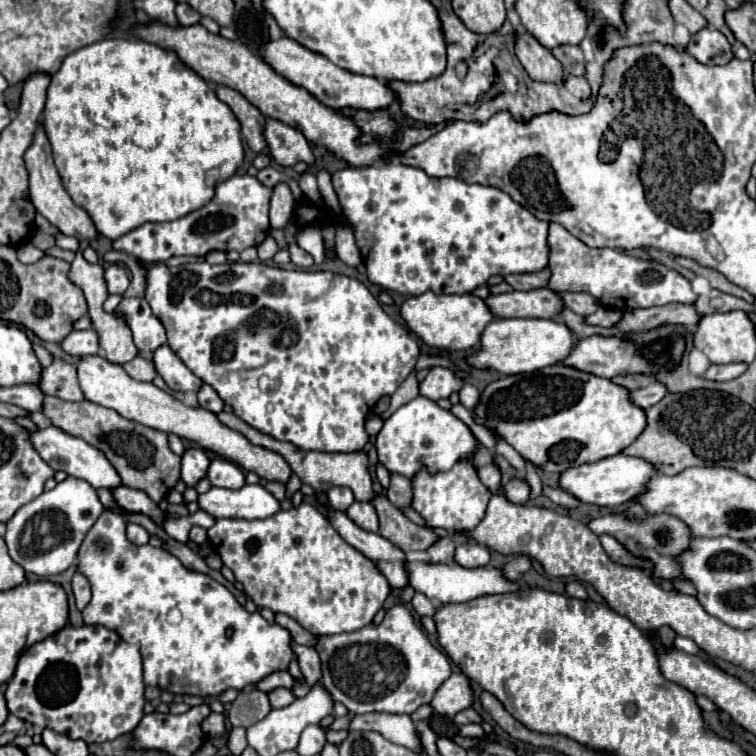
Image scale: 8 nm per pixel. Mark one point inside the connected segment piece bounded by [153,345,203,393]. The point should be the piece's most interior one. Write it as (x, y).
(175, 374)

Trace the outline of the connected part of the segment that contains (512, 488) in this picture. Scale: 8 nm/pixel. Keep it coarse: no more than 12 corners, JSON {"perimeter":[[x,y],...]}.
{"perimeter":[[511,479],[503,495],[509,503],[525,503],[529,485],[523,479]]}

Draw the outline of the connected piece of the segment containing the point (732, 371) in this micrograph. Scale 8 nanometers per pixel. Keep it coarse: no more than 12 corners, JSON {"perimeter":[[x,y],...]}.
{"perimeter":[[745,363],[711,365],[701,377],[731,381],[747,371]]}

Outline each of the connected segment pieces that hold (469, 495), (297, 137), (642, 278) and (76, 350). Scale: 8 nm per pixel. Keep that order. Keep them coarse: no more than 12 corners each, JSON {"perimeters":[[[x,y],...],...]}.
{"perimeters":[[[475,467],[415,475],[413,509],[429,527],[473,529],[491,499]],[[267,117],[263,133],[269,155],[285,169],[315,165],[299,129]],[[557,223],[553,291],[585,291],[619,311],[695,303],[681,273],[591,249]],[[93,329],[71,331],[59,345],[67,355],[99,353]]]}

